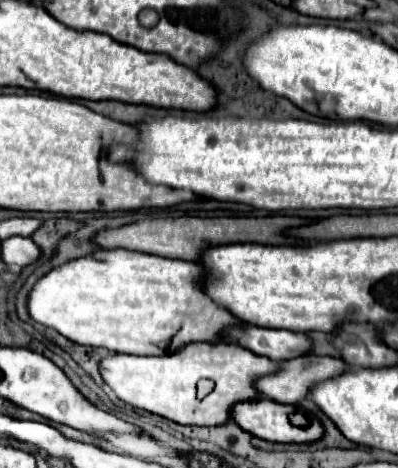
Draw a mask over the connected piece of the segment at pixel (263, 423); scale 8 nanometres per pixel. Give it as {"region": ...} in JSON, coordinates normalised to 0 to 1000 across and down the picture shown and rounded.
{"region":[[[681,853],[611,857],[585,870],[585,900],[631,929],[686,947],[786,947],[812,934],[812,908],[781,891],[776,912],[736,912],[726,882],[746,878],[741,865],[711,865]]]}

